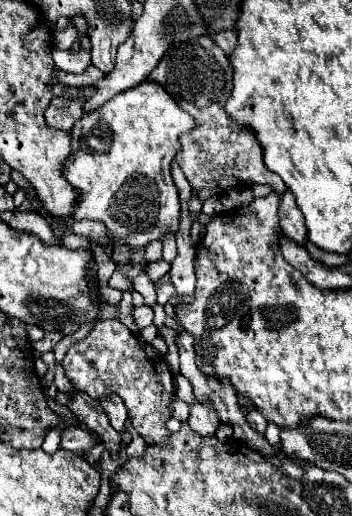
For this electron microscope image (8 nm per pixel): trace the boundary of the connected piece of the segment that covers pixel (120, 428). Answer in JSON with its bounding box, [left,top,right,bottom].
[101,395,127,433]

